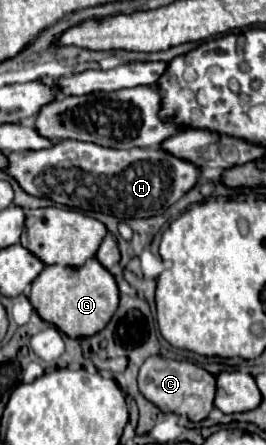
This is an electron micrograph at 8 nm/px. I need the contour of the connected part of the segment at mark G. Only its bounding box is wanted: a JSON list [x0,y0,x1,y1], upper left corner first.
[29,258,119,338]

